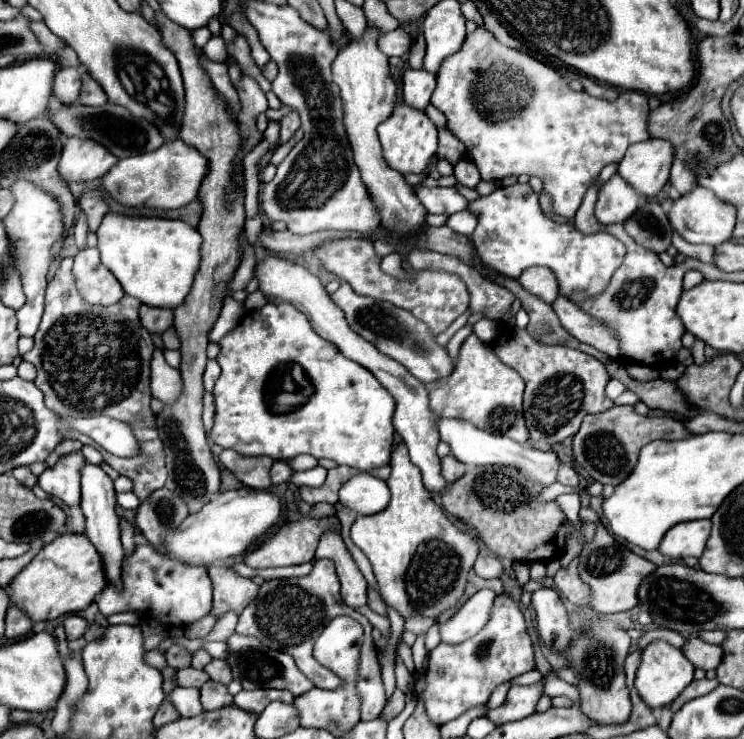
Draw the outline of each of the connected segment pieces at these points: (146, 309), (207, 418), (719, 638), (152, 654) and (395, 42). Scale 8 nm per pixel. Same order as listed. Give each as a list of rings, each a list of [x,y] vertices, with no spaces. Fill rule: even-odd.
[[[141,305],[139,317],[141,317],[143,327],[157,335],[163,335],[163,331],[173,327],[173,311],[171,309],[153,309],[149,305]]]
[[[205,391],[203,395],[203,413],[202,420],[205,430],[210,433],[213,427],[215,413],[214,397],[210,392]]]
[[[707,631],[707,633],[699,633],[699,637],[711,645],[723,645],[723,641],[727,639],[727,631]]]
[[[157,647],[145,653],[145,661],[147,661],[149,665],[155,665],[157,669],[165,669],[165,667],[167,667],[167,659],[165,659],[165,651],[161,651],[161,649],[157,649]]]
[[[401,27],[389,33],[381,31],[377,37],[377,45],[383,53],[387,53],[387,57],[395,57],[407,53],[407,49],[411,47],[411,37]]]

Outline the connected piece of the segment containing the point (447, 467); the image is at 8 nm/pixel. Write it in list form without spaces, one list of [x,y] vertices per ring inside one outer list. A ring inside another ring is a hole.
[[[453,455],[443,457],[443,459],[441,459],[441,465],[443,465],[443,477],[445,477],[449,483],[461,479],[461,477],[465,475],[465,471],[467,471],[467,465],[463,465],[461,461],[457,461]]]

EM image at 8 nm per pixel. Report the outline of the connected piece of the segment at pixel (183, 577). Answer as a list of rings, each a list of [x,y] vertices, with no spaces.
[[[139,545],[131,557],[123,559],[123,593],[117,593],[115,587],[109,585],[109,587],[105,587],[105,591],[97,599],[97,605],[105,617],[113,615],[113,613],[121,613],[121,611],[139,611],[139,613],[147,613],[147,615],[151,613],[151,617],[161,619],[169,627],[185,627],[185,625],[205,617],[211,609],[209,571],[207,571],[207,567],[187,569],[187,565],[175,565],[175,561],[171,561],[163,553],[155,551],[151,545]]]

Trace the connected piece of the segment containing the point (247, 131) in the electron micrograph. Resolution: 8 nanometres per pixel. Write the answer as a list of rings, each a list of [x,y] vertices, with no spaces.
[[[241,73],[241,79],[237,81],[237,93],[241,99],[241,107],[243,107],[241,113],[237,115],[237,121],[241,125],[241,133],[245,135],[245,147],[243,147],[243,153],[239,155],[239,163],[241,163],[243,155],[251,147],[255,147],[263,137],[263,133],[259,133],[255,129],[255,117],[257,117],[257,113],[267,111],[267,99],[265,99],[265,93],[261,91],[259,83],[245,73]]]

